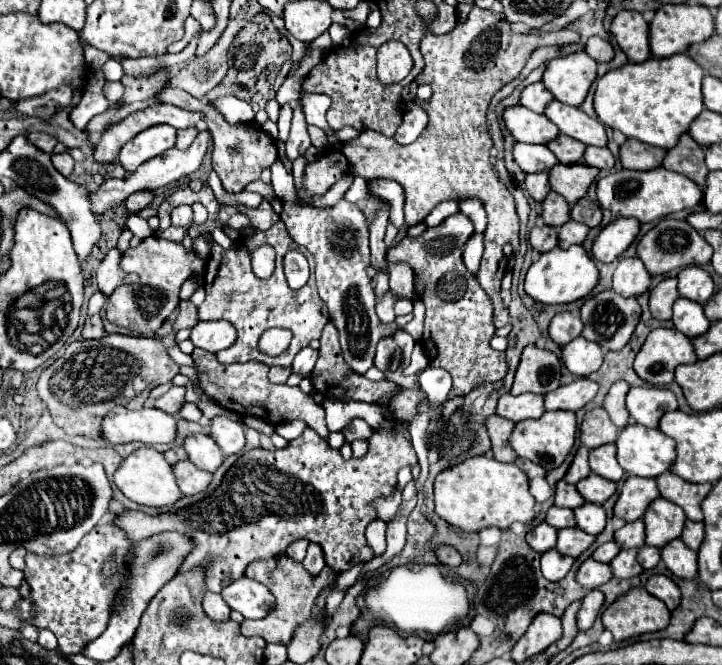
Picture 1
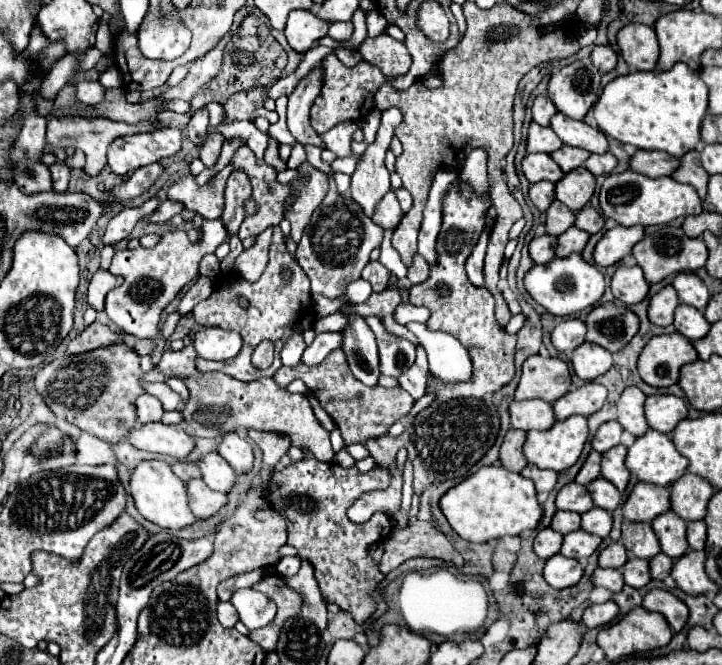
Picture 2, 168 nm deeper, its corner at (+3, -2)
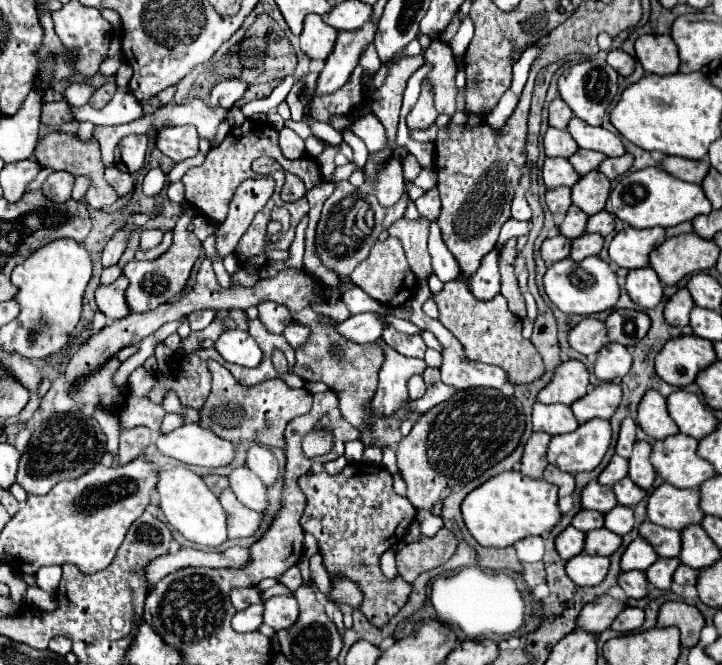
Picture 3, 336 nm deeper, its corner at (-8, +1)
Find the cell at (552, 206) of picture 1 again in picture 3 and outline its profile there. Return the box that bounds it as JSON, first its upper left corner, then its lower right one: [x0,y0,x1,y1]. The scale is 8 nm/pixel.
[560,205,588,239]

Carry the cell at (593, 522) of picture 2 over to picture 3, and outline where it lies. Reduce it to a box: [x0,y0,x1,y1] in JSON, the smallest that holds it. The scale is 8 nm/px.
[604,505,634,535]

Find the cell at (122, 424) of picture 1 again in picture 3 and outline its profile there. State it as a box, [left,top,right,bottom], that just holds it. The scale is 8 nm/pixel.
[156,423,236,469]

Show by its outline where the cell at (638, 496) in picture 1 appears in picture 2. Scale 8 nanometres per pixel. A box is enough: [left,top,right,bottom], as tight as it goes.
[623,482,669,522]

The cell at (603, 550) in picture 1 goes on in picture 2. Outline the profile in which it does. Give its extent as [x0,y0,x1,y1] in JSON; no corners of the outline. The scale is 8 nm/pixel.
[599,542,627,568]

